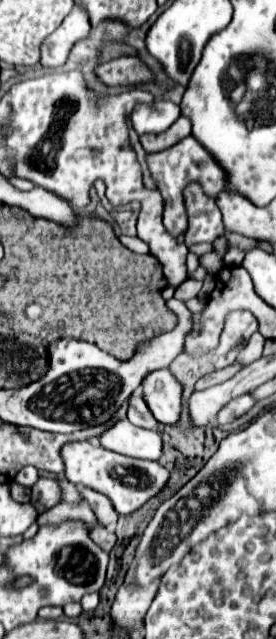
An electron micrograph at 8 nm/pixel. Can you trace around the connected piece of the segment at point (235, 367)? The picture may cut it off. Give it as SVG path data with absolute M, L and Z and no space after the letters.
M231 364L231 366L223 368L223 370L215 370L215 372L207 374L207 376L203 376L203 378L195 384L195 390L205 390L205 388L209 388L209 386L215 386L215 384L219 384L219 382L225 382L225 380L229 380L235 372L239 372L241 368L243 368L243 366L239 366L239 364Z

